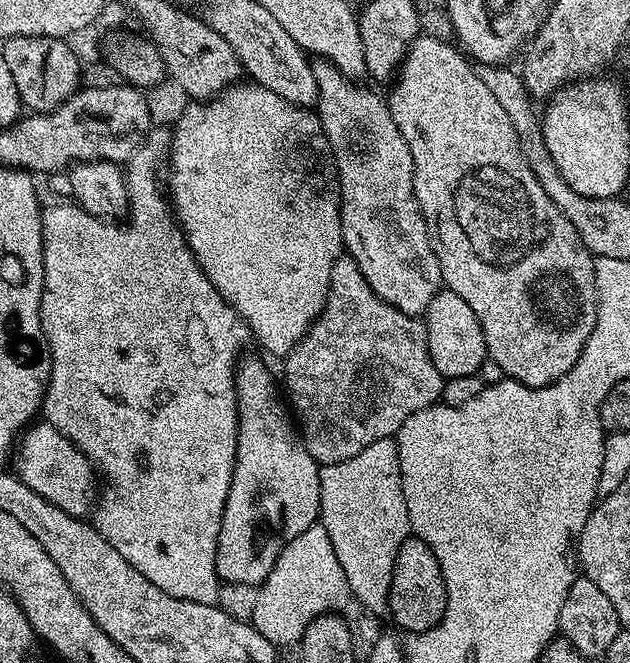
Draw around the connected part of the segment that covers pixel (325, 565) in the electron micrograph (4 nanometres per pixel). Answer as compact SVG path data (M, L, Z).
M317 522L298 534L278 554L278 562L270 570L263 584L259 585L256 601L252 604L250 623L258 633L277 646L295 645L306 634L306 626L314 618L327 616L349 603L350 593L346 570L334 554L330 534Z

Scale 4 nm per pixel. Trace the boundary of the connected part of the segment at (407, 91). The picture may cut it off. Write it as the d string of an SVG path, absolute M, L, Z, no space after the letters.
M428 34L420 35L412 43L391 85L392 93L387 93L388 109L398 130L402 130L402 138L406 138L406 146L410 146L410 158L414 158L414 194L424 215L424 221L428 224L428 230L432 234L436 256L440 260L440 278L443 287L458 294L458 298L465 300L470 310L478 314L478 322L486 338L488 359L498 362L505 377L522 382L525 388L544 388L547 384L562 378L562 374L566 374L576 365L596 325L596 260L578 238L574 226L566 222L566 214L562 214L562 210L558 210L558 206L550 202L546 190L542 190L538 178L534 178L534 170L526 166L518 134L514 134L514 125L510 123L506 110L502 110L502 102L498 102L498 98L490 94L486 82L482 82L482 78L474 74L473 61L455 43L452 44Z

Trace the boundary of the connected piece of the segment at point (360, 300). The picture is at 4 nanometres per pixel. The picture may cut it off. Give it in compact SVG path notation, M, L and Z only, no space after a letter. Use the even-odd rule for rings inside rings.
M341 254L334 262L328 297L320 316L308 327L307 334L283 357L282 364L282 388L287 393L286 400L294 413L300 439L321 466L346 462L346 458L362 454L370 442L395 437L410 414L440 400L446 379L430 358L423 319L407 316L374 294L362 270L358 270L347 254Z

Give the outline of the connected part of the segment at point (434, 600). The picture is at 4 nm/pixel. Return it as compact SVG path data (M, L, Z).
M418 539L404 540L396 555L388 595L388 612L393 622L405 628L408 634L425 632L441 620L447 609L446 582L442 578L438 558L434 558L434 550Z

